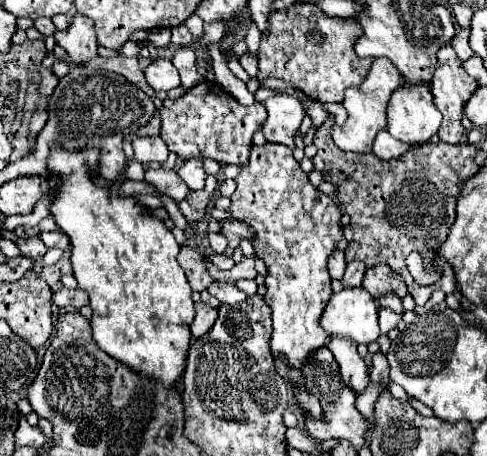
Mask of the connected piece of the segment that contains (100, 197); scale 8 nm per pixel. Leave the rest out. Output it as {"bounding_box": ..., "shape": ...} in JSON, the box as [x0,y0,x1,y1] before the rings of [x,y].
{"bounding_box":[48,144,194,384],"shape":[[[52,144],[50,156],[48,156],[48,182],[54,188],[50,212],[52,212],[54,220],[56,220],[56,224],[60,226],[60,230],[70,238],[70,244],[72,244],[72,258],[70,258],[72,260],[72,270],[74,270],[74,276],[78,280],[78,288],[82,288],[84,292],[88,292],[90,306],[94,310],[94,314],[92,314],[92,332],[94,332],[96,344],[106,354],[110,354],[112,358],[130,364],[138,372],[148,374],[148,376],[154,376],[154,378],[160,378],[164,384],[176,384],[180,380],[182,372],[184,372],[184,366],[186,366],[186,354],[188,354],[188,346],[190,346],[190,322],[194,320],[194,302],[190,298],[192,290],[190,290],[190,284],[188,284],[188,280],[186,280],[180,264],[176,262],[176,256],[180,252],[180,246],[174,240],[172,232],[164,226],[164,222],[150,214],[150,208],[148,206],[144,206],[142,202],[138,202],[136,198],[114,196],[114,194],[110,194],[108,188],[94,184],[94,180],[98,178],[98,170],[96,170],[98,168],[98,156],[100,156],[98,148],[84,148],[84,150],[70,152],[70,150],[64,150],[58,144]]]}

